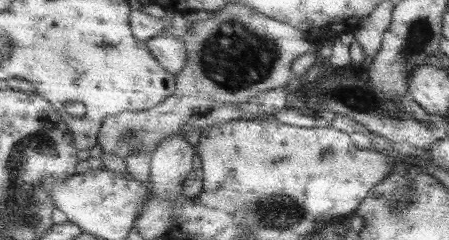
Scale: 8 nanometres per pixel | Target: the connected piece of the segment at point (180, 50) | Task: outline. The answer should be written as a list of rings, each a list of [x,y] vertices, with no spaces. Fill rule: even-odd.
[[[162,33],[145,42],[149,53],[161,65],[167,73],[177,75],[185,61],[187,61],[187,50],[182,39],[175,38],[174,35]]]

